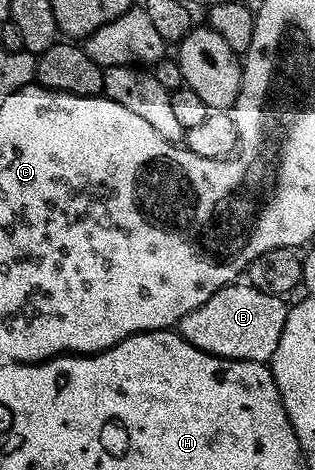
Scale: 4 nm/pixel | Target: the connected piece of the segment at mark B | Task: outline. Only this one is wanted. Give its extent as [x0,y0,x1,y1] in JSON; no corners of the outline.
[177,283,288,362]

